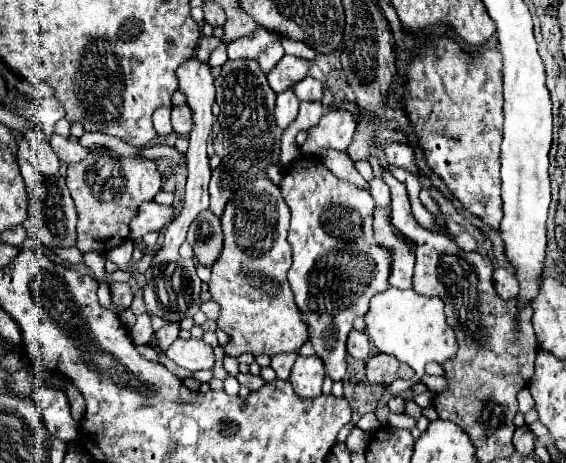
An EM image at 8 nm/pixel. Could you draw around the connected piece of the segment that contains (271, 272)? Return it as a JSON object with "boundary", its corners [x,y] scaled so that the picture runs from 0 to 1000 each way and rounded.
{"boundary":[[[447,387],[422,404],[415,421],[405,430],[398,460],[390,469],[394,486],[394,542],[376,568],[376,590],[369,603],[369,633],[376,650],[390,659],[390,676],[383,689],[383,706],[405,724],[405,741],[398,745],[401,767],[489,767],[528,758],[528,749],[542,737],[542,706],[525,672],[518,650],[518,633],[507,611],[507,585],[514,577],[514,533],[507,521],[511,499],[511,447],[500,434],[493,404],[475,387]]]}

